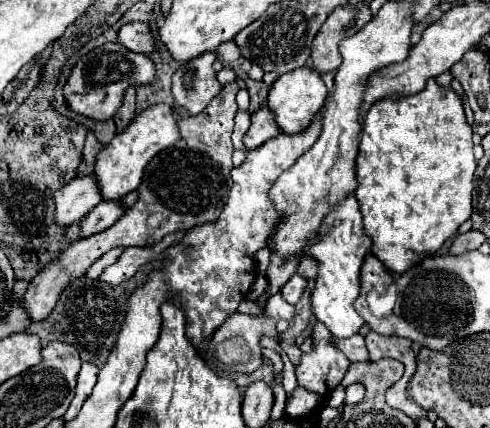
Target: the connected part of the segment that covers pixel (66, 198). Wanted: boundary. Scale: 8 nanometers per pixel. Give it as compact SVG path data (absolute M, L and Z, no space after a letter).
M77 176L65 188L55 192L57 206L57 224L69 226L75 220L81 220L97 204L103 202L99 184L95 176Z

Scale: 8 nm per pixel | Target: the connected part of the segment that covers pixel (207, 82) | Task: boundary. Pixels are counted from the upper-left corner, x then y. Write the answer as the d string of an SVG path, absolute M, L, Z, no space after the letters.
M205 52L193 58L193 62L185 62L185 66L179 66L173 74L171 90L175 104L183 106L189 116L197 116L201 110L205 110L223 88L213 68L215 60L217 52Z

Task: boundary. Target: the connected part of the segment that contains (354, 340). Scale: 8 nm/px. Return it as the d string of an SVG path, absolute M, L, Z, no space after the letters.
M355 334L351 338L331 338L331 344L339 348L349 362L367 362L367 350L365 350L365 340L361 334Z

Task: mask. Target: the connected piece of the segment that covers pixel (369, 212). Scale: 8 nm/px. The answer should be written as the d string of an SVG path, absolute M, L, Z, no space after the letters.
M431 78L427 86L401 100L381 100L371 106L365 116L359 154L355 158L357 176L357 202L363 214L363 232L371 238L371 252L389 270L403 274L423 258L435 254L457 228L471 218L471 192L473 192L473 128L465 120L463 104L451 88L441 88Z

